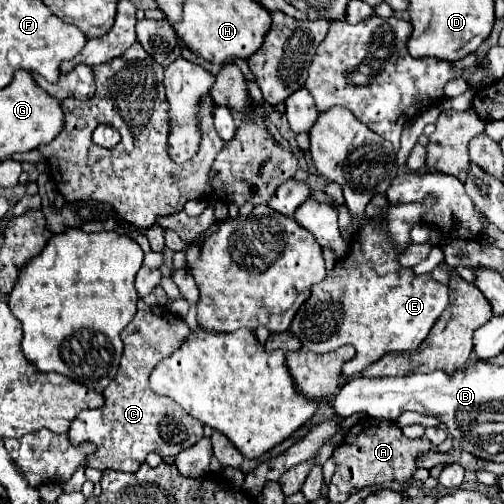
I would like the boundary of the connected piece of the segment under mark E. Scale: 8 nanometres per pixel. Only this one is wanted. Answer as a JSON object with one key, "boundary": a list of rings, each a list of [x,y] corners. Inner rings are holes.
{"boundary":[[[391,207],[385,215],[387,219],[387,229],[381,231],[381,217],[377,215],[377,223],[373,227],[365,227],[361,235],[353,237],[349,255],[341,261],[337,261],[337,267],[327,275],[325,281],[317,283],[317,287],[311,289],[311,297],[307,299],[305,305],[301,305],[301,311],[297,311],[289,331],[303,343],[305,349],[313,353],[323,353],[323,351],[335,351],[341,345],[353,345],[357,349],[357,355],[345,363],[343,375],[345,377],[355,377],[361,373],[365,367],[371,363],[379,361],[387,353],[409,353],[415,351],[423,339],[427,337],[429,329],[437,321],[437,317],[445,311],[449,305],[449,295],[447,287],[433,281],[429,275],[417,277],[411,269],[405,269],[397,263],[397,257],[401,253],[401,247],[395,245],[411,245],[409,231],[413,223],[421,221],[421,207]]]}

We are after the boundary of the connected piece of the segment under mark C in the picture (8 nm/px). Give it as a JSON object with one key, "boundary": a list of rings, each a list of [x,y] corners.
{"boundary":[[[139,301],[137,315],[121,333],[125,351],[117,371],[117,383],[113,381],[103,391],[105,405],[95,411],[81,411],[69,429],[69,441],[73,445],[81,445],[85,441],[97,445],[97,453],[87,459],[89,467],[135,473],[149,453],[159,453],[163,459],[177,457],[183,449],[193,447],[193,443],[203,437],[201,421],[181,411],[181,407],[171,399],[157,397],[149,389],[149,375],[155,365],[177,351],[187,337],[189,327],[183,319],[167,307],[149,307]]]}

